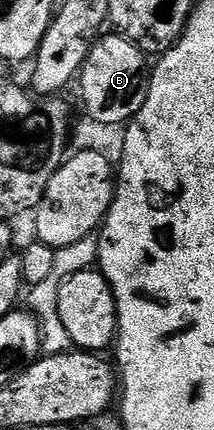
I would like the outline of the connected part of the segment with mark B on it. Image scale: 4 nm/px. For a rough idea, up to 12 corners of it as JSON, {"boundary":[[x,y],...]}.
{"boundary":[[101,36],[78,74],[100,125],[146,103],[150,61],[133,41]]}

